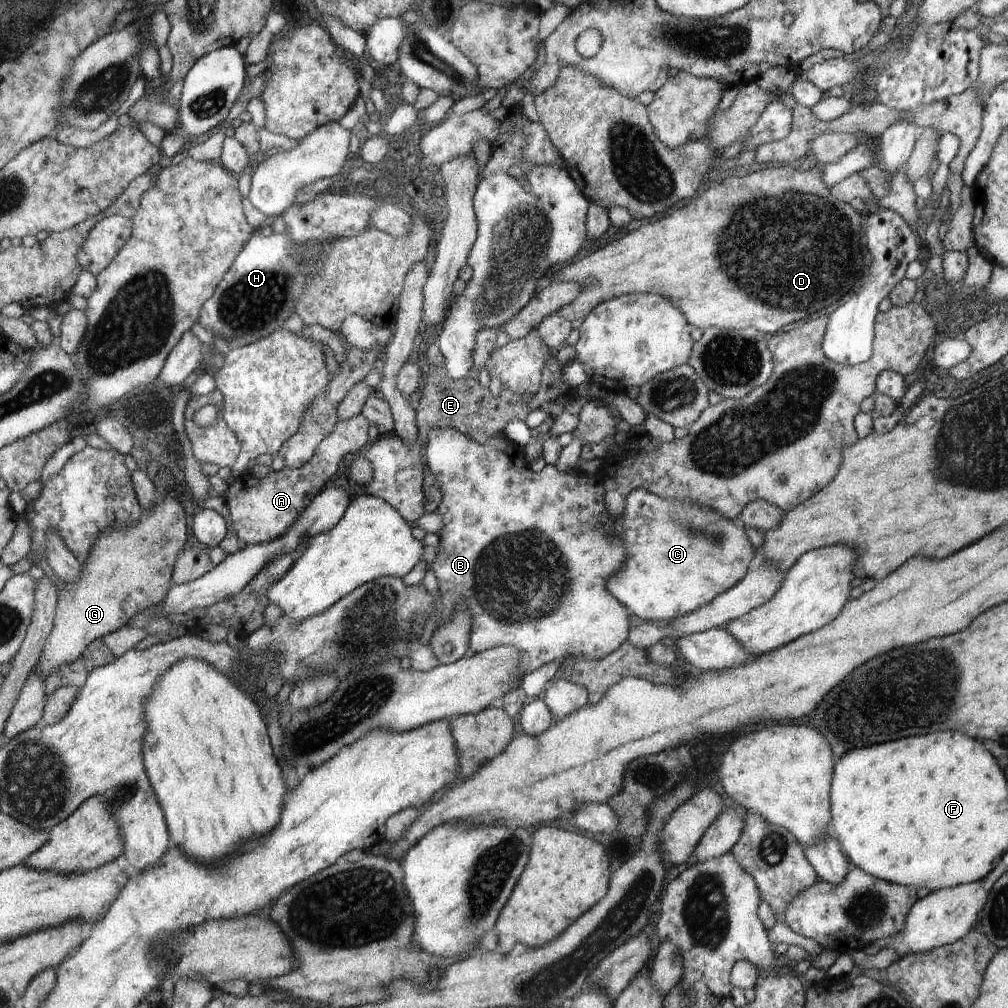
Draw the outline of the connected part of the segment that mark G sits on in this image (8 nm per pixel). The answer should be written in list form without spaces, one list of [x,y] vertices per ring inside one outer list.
[[[169,497],[156,502],[144,514],[145,518],[138,520],[137,526],[110,527],[102,533],[89,554],[88,562],[82,565],[81,577],[76,582],[63,586],[57,597],[55,625],[36,664],[43,679],[55,671],[57,666],[76,660],[91,642],[122,628],[135,614],[140,614],[149,606],[160,605],[166,598],[174,563],[187,541],[186,513],[177,499]]]

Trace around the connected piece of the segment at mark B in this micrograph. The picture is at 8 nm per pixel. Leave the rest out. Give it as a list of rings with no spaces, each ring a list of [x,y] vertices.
[[[440,427],[438,430],[431,430],[427,434],[423,449],[424,463],[428,464],[428,468],[430,468],[432,474],[435,474],[440,485],[442,502],[436,512],[440,513],[444,521],[444,527],[437,533],[440,538],[439,553],[429,564],[437,578],[439,592],[441,593],[440,600],[443,602],[439,625],[451,615],[454,605],[458,601],[464,601],[472,615],[469,647],[475,653],[481,653],[494,647],[517,646],[521,650],[521,669],[525,674],[531,673],[540,666],[562,663],[570,655],[579,658],[579,660],[582,660],[582,658],[603,659],[628,640],[630,632],[628,615],[631,612],[623,604],[620,604],[618,599],[614,598],[607,589],[607,582],[619,572],[627,560],[627,552],[624,543],[615,533],[611,516],[604,509],[605,492],[600,477],[598,475],[587,475],[578,468],[561,472],[556,465],[546,465],[543,471],[535,473],[530,470],[527,463],[520,460],[518,454],[507,455],[500,450],[498,448],[500,442],[482,445],[474,439],[462,435],[457,430],[452,430],[451,427]]]

